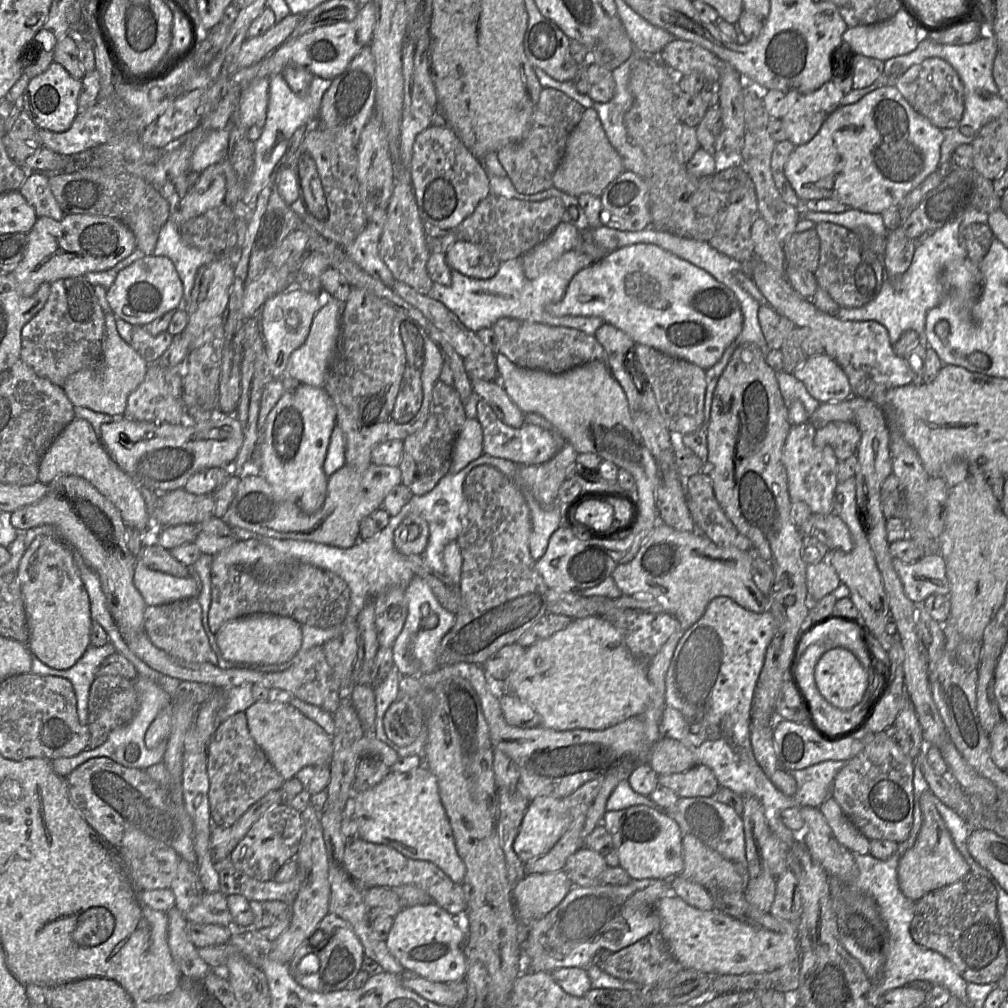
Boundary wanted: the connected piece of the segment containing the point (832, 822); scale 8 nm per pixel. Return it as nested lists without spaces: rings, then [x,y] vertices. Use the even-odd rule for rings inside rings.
[[[828,797],[819,807],[836,839],[853,853],[867,854],[870,840],[845,816],[833,797]]]

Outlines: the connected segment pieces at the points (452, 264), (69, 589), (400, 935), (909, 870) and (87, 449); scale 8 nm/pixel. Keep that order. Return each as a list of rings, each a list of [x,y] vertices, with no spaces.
[[[468,241],[455,242],[446,251],[445,259],[451,270],[475,279],[492,278],[501,263],[488,250]]]
[[[39,535],[25,550],[17,569],[29,628],[28,648],[51,668],[68,669],[91,644],[91,606],[67,543]]]
[[[429,903],[401,909],[393,917],[393,924],[385,942],[405,971],[433,982],[448,983],[465,980],[466,940],[465,924],[462,930],[452,914],[435,903]]]
[[[930,789],[921,794],[922,826],[914,845],[903,854],[897,867],[900,890],[913,901],[935,889],[957,882],[970,872],[970,867],[956,848],[933,798],[934,794]]]
[[[74,417],[54,440],[42,457],[37,481],[48,484],[64,475],[80,476],[90,482],[116,506],[126,526],[144,533],[151,524],[141,487],[110,457],[93,427],[85,419]]]

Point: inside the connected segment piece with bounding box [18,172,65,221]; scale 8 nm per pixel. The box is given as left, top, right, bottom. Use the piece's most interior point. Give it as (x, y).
(35, 189)

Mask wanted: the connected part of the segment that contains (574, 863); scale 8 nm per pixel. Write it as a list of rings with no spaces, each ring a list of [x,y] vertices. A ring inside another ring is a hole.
[[[583,846],[567,858],[564,870],[573,886],[591,887],[599,884],[599,876],[607,867],[602,854]]]

